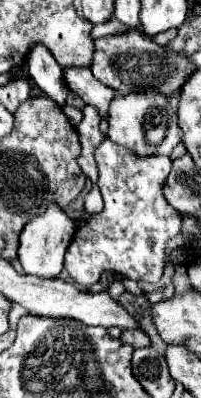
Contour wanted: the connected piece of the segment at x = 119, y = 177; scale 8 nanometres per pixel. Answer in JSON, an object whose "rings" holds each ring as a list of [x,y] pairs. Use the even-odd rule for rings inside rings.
{"rings":[[[103,139],[95,149],[99,171],[99,189],[105,207],[101,213],[89,215],[85,209],[71,211],[75,235],[65,251],[65,267],[69,275],[83,287],[101,279],[103,273],[119,273],[133,281],[159,283],[165,261],[165,243],[181,231],[181,215],[163,199],[163,181],[171,169],[167,155],[135,155],[111,139]]]}

